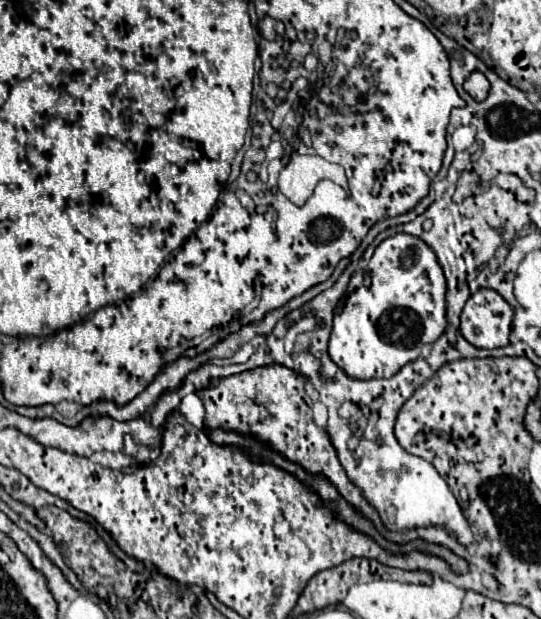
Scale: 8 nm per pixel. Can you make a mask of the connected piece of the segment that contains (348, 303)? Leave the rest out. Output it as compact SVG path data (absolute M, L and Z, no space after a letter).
M394 234L386 238L374 252L366 270L350 278L348 290L334 310L334 328L330 334L328 352L332 362L350 378L392 378L402 366L414 362L424 344L438 340L446 328L446 280L436 254L416 236Z

